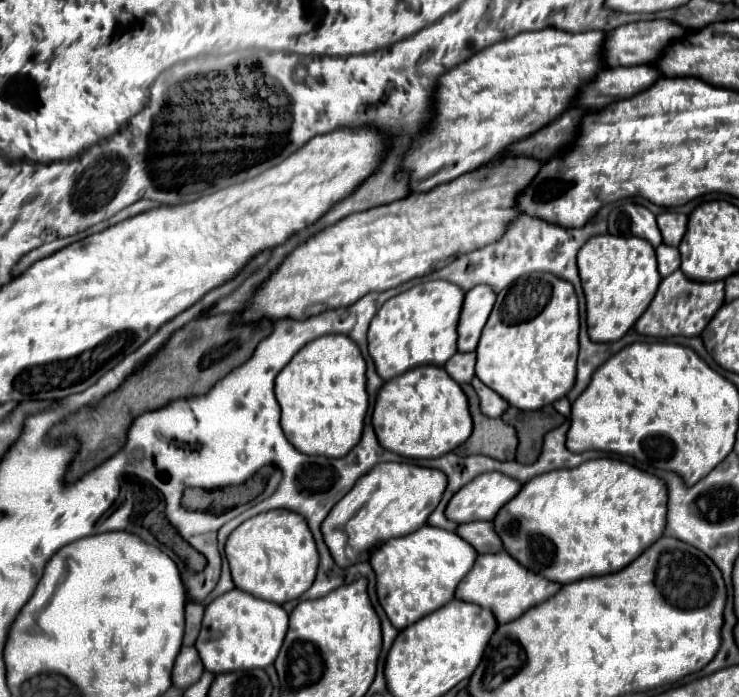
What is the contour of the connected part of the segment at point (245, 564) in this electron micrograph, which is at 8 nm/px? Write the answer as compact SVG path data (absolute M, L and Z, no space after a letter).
M275 509L241 523L227 539L225 555L237 589L277 605L299 599L315 581L319 553L313 535L299 513Z

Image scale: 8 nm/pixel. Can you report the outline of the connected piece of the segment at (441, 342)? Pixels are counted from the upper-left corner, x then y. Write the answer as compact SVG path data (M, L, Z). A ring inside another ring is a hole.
M439 279L439 281L417 283L411 289L385 301L385 305L377 311L377 315L373 317L373 321L369 325L369 355L375 363L381 379L389 381L417 365L443 365L445 359L449 359L449 355L457 353L457 329L455 327L459 321L463 297L465 297L465 293L461 289L453 287L453 283L449 283L449 281Z

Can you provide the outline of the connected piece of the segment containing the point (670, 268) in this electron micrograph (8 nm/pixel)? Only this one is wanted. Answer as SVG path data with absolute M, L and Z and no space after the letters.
M661 243L655 251L657 251L657 263L659 263L661 277L667 277L667 275L671 275L673 271L679 269L681 257L679 257L679 249L677 247L669 247L669 245Z

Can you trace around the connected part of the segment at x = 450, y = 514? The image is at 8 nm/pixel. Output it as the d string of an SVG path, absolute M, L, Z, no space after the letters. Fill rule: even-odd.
M483 473L451 497L445 515L455 523L493 521L497 511L511 501L519 489L521 483L503 473Z

